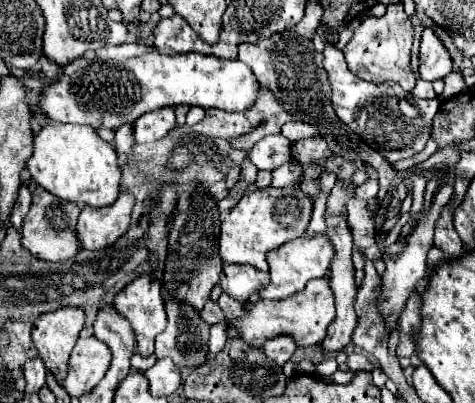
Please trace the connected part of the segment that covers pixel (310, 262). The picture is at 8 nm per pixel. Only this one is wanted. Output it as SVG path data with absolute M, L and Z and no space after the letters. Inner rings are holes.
M302 236L296 240L286 242L284 246L268 252L268 264L270 264L270 284L260 290L262 300L284 300L296 292L300 292L308 280L312 278L324 278L328 274L330 262L334 258L334 250L328 238L324 236Z

